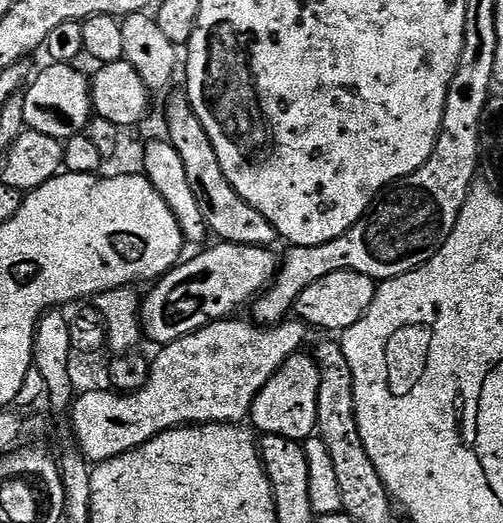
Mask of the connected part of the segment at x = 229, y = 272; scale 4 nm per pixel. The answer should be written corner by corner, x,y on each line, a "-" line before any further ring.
220,241
214,245
195,252
191,259
180,261
148,289
152,290
147,298
145,294
139,308
142,333
147,338
166,344
181,340
181,336
189,336
210,322
230,319
234,310
241,309
246,302
254,303
275,281
281,262
278,257
275,259
274,249

